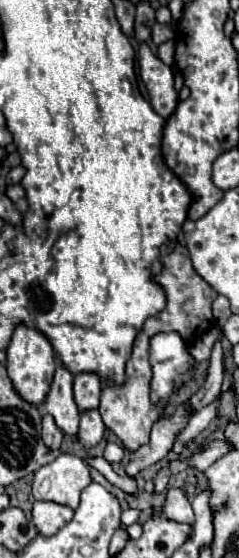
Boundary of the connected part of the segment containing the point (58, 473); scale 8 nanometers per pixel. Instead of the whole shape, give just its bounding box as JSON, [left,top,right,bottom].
[33,454,89,508]

